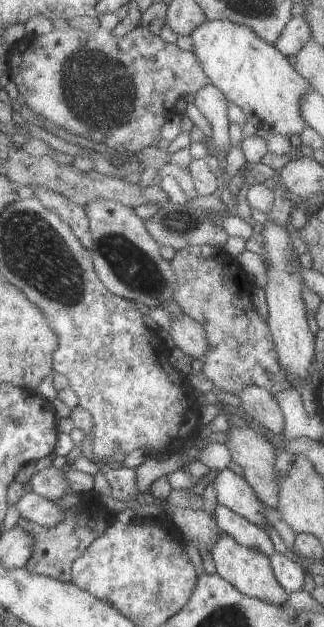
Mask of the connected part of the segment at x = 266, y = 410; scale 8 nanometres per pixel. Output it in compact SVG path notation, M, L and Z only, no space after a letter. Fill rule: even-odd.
M247 386L240 393L241 409L272 433L284 433L285 418L279 403L270 391L257 386Z

